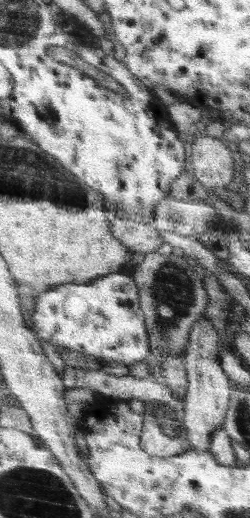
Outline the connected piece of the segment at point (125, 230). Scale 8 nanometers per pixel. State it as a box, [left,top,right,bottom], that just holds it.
[112,220,166,253]

